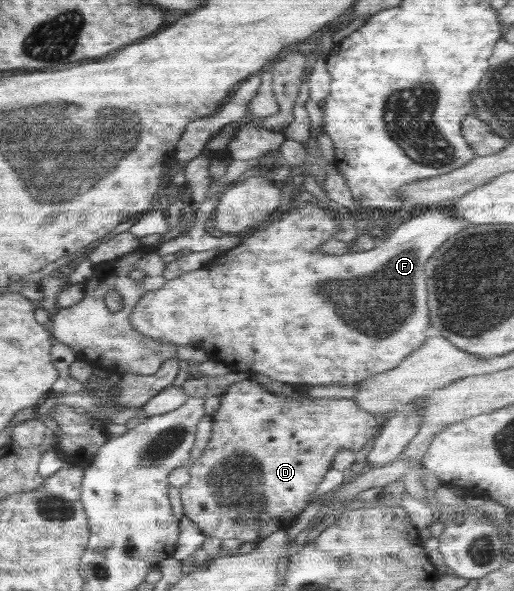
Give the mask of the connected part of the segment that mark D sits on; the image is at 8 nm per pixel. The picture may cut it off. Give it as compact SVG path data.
M246 379L232 384L220 398L220 407L216 413L211 415L212 433L207 441L208 445L204 449L202 457L198 457L188 468L190 481L183 485L180 489L181 502L185 516L192 520L206 535L218 539L238 539L241 543L260 543L262 539L272 535L274 531L286 530L294 523L296 516L308 504L312 503L312 495L318 484L322 481L324 475L333 464L333 459L340 449L350 449L352 453L358 453L367 443L367 440L375 436L380 428L381 419L369 414L367 411L359 408L359 405L348 398L330 398L322 396L320 398L310 397L280 397L268 390L265 390L257 381Z

